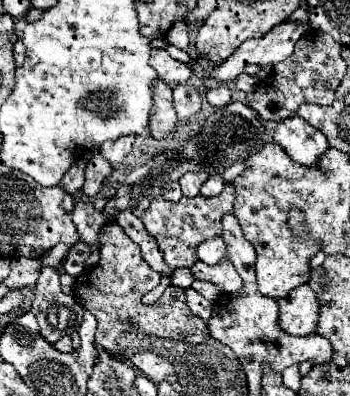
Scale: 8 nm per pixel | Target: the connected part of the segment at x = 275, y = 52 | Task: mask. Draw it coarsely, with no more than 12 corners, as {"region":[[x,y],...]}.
{"region":[[283,21],[245,41],[211,77],[225,83],[247,63],[275,65],[293,53],[307,23]]}

